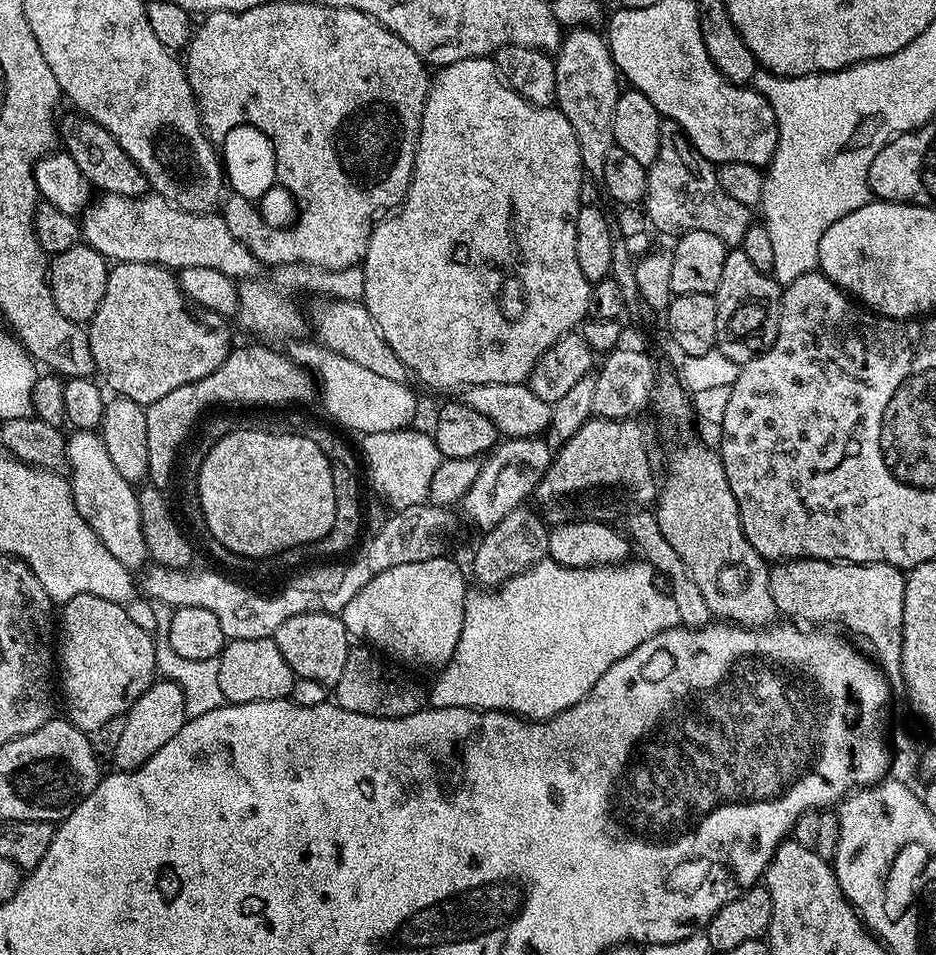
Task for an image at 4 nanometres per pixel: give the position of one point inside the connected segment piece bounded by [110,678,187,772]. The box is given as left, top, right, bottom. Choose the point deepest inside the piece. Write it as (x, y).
(160, 713)

